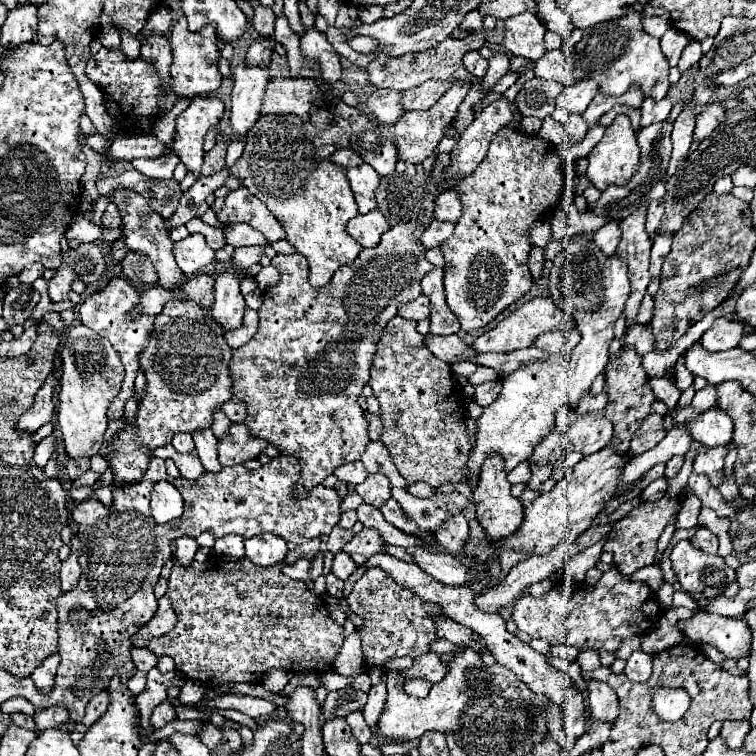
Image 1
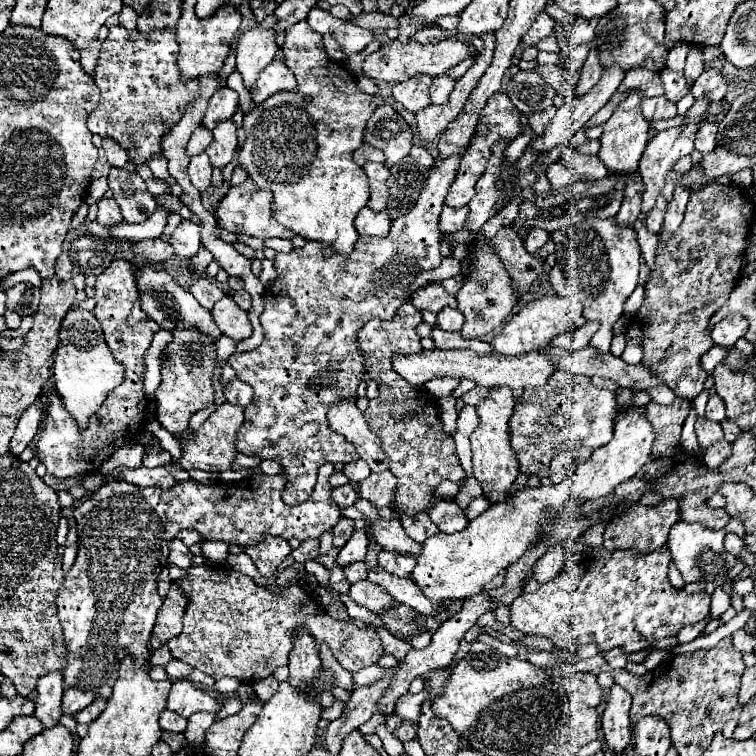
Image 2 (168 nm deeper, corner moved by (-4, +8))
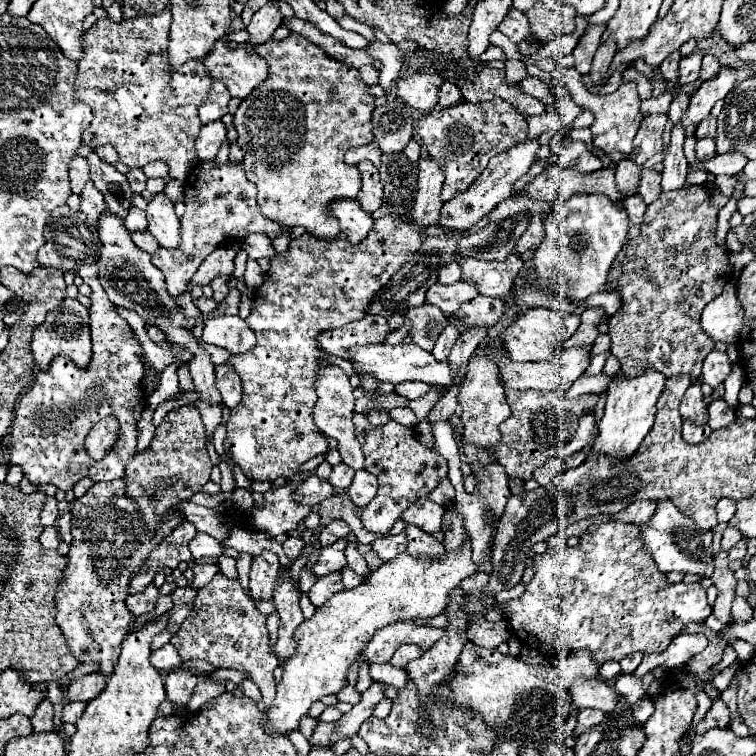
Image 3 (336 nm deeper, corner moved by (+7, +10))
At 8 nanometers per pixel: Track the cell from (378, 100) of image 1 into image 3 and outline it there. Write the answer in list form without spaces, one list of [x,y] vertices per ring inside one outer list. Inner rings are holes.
[[[405,72],[403,78],[395,82],[397,96],[409,104],[411,108],[417,108],[421,112],[431,110],[437,104],[437,92],[445,78],[441,78],[439,72]]]

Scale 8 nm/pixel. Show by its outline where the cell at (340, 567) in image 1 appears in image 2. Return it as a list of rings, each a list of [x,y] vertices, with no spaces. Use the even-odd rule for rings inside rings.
[[[354,562],[352,566],[346,566],[344,568],[344,574],[346,574],[346,580],[350,582],[350,584],[356,584],[356,582],[360,582],[360,580],[366,580],[366,564],[364,562]]]

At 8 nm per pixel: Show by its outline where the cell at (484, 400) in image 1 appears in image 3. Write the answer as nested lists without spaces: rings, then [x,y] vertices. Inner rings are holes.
[[[451,386],[451,388],[439,398],[439,402],[433,406],[433,410],[429,412],[427,422],[447,420],[449,416],[453,416],[453,412],[455,412],[455,408],[457,408],[457,394],[459,394],[459,386]]]

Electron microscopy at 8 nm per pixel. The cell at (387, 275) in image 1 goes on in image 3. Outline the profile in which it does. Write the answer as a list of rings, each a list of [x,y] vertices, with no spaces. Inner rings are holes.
[[[389,214],[375,220],[375,228],[357,246],[353,246],[345,236],[337,236],[337,240],[325,242],[305,232],[303,236],[289,242],[289,250],[285,254],[277,254],[269,260],[271,268],[265,274],[263,284],[255,290],[251,314],[245,320],[249,328],[257,334],[257,344],[243,354],[233,354],[227,362],[241,376],[243,400],[231,410],[223,446],[225,454],[241,466],[247,478],[275,480],[279,476],[285,476],[287,480],[293,480],[293,476],[307,460],[319,454],[327,454],[329,442],[315,428],[313,406],[317,402],[315,380],[319,372],[331,364],[319,362],[329,354],[319,348],[317,338],[327,328],[345,326],[349,322],[365,318],[377,292],[407,260],[413,258],[413,252],[421,250],[421,244],[423,234],[417,222]]]

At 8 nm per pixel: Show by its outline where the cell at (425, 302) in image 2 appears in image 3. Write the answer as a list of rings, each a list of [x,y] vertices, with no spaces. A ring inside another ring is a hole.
[[[459,280],[455,284],[443,286],[443,284],[433,284],[427,290],[427,304],[433,304],[437,308],[441,308],[441,312],[451,318],[461,304],[473,300],[477,296],[477,288],[465,280]]]

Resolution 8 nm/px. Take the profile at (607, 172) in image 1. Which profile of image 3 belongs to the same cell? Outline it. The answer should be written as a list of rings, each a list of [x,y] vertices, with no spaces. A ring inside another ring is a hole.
[[[561,68],[555,78],[565,84],[569,90],[571,90],[571,96],[573,96],[573,102],[579,104],[581,108],[585,110],[591,110],[593,116],[595,116],[595,122],[591,124],[591,132],[593,132],[593,146],[597,150],[601,150],[603,154],[613,154],[613,152],[621,152],[621,154],[631,154],[633,146],[633,136],[639,128],[639,122],[643,118],[639,106],[641,106],[641,100],[639,100],[639,94],[637,94],[637,86],[635,82],[625,82],[621,84],[613,94],[607,94],[607,96],[599,96],[599,94],[591,94],[583,80],[581,80],[581,74],[575,70],[575,68]]]

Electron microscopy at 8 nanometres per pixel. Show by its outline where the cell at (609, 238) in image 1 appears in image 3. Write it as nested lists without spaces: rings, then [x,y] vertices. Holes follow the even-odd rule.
[[[621,160],[615,168],[615,182],[617,182],[617,190],[619,194],[625,198],[629,194],[637,194],[639,190],[639,176],[641,176],[641,166],[637,166],[631,160]]]

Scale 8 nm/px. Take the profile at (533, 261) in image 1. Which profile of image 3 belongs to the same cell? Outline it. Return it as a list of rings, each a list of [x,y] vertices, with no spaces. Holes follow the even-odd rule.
[[[533,218],[533,220],[529,222],[527,230],[523,232],[523,236],[517,240],[515,252],[523,254],[523,252],[527,252],[527,250],[535,250],[535,248],[541,244],[543,234],[545,234],[545,232],[543,232],[543,220],[541,220],[541,218]]]

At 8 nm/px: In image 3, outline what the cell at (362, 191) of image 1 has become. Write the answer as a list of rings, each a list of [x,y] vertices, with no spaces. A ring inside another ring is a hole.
[[[369,160],[359,162],[357,168],[359,168],[361,180],[363,180],[363,188],[357,196],[357,200],[359,200],[361,208],[371,214],[383,204],[383,188],[379,182],[379,174],[377,174],[377,168]]]

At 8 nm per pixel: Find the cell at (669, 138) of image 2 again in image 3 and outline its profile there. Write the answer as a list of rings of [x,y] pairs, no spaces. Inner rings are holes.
[[[719,68],[719,72],[705,80],[693,94],[691,94],[691,102],[689,102],[689,108],[685,110],[683,118],[679,120],[679,126],[687,128],[689,124],[697,126],[703,118],[709,116],[713,104],[717,100],[723,100],[729,90],[733,88],[733,82],[735,82],[735,76],[733,76],[733,70],[731,68]]]

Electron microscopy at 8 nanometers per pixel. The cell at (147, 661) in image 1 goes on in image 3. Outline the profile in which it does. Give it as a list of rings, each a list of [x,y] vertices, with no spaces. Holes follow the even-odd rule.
[[[165,644],[159,650],[151,652],[151,664],[159,670],[159,672],[169,672],[181,666],[181,658],[177,654],[177,650],[173,648],[173,644]]]

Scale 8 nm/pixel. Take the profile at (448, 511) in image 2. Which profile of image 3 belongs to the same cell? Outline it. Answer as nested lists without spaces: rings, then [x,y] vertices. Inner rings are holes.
[[[429,498],[415,500],[403,514],[401,520],[407,524],[417,524],[419,528],[425,528],[425,532],[435,534],[441,530],[441,520],[443,520],[445,508],[431,502]]]

